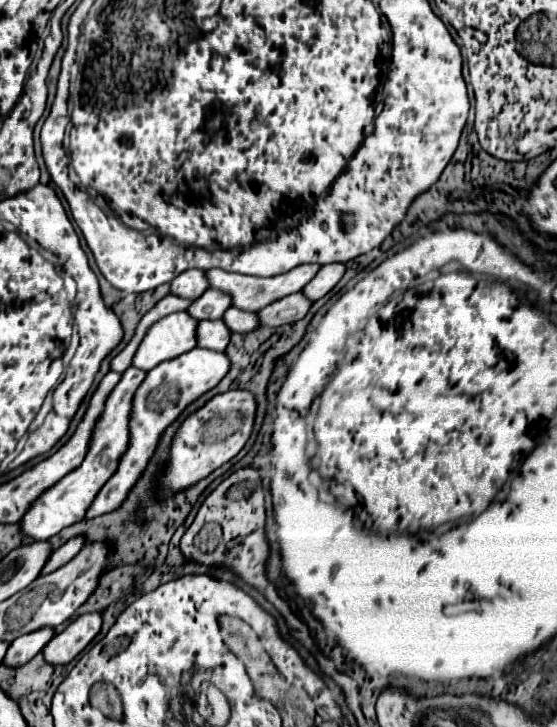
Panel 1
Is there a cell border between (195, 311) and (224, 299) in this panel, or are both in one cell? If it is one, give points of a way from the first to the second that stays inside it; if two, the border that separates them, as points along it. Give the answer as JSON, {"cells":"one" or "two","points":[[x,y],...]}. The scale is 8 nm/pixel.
{"cells":"one","points":[[198,305]]}

